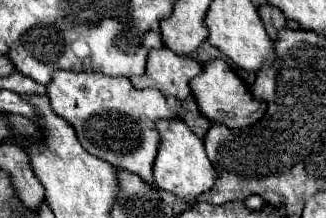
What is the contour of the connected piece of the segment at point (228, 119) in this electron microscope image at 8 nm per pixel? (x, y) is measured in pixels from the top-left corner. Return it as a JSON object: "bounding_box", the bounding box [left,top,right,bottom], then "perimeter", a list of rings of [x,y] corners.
{"bounding_box":[191,58,267,128],"perimeter":[[[219,58],[205,64],[203,72],[191,80],[191,90],[203,116],[207,116],[215,124],[225,124],[227,128],[247,128],[255,124],[267,110],[267,104],[263,100],[257,100],[239,80],[239,76]]]}

